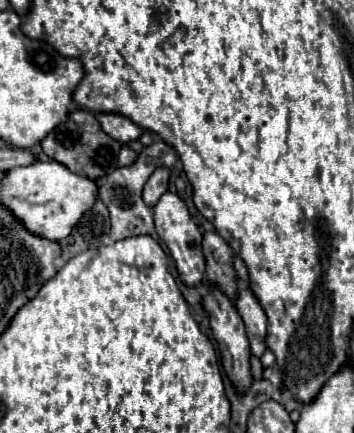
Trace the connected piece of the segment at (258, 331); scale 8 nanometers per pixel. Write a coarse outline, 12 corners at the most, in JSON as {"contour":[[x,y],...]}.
{"contour":[[239,290],[237,310],[251,354],[261,358],[267,316],[251,290]]}

